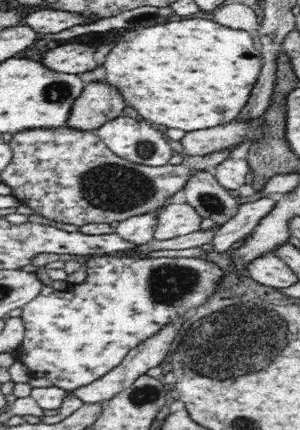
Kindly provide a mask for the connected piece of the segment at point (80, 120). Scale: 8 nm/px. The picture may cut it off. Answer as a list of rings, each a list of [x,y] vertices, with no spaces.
[[[100,80],[91,81],[72,104],[68,127],[93,130],[122,115],[126,103],[116,87]]]

